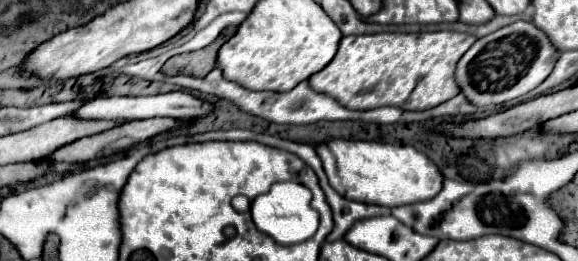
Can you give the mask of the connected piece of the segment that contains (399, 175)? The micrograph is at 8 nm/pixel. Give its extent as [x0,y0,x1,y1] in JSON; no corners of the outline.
[315,140,443,208]

